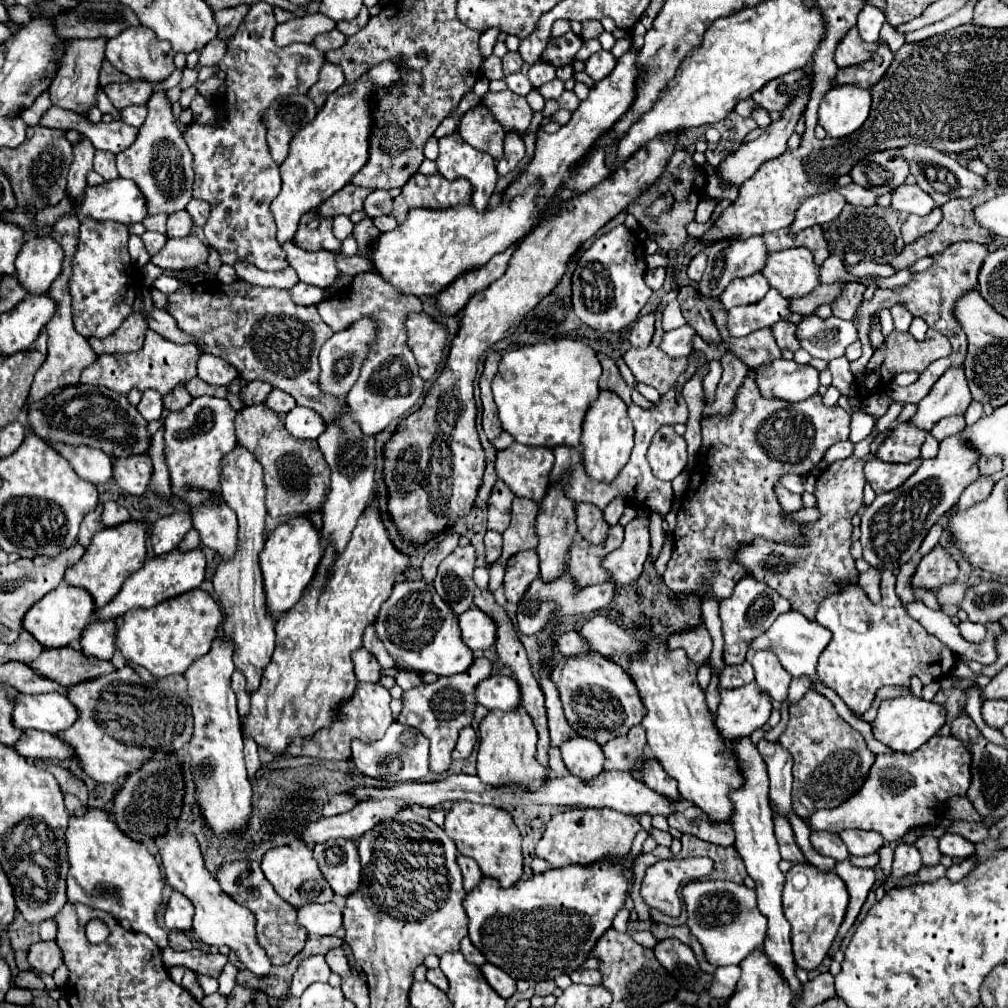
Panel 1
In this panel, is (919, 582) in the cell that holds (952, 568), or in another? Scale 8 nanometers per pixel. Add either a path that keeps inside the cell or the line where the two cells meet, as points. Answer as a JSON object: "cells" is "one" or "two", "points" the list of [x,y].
{"cells":"one","points":[[938,582]]}

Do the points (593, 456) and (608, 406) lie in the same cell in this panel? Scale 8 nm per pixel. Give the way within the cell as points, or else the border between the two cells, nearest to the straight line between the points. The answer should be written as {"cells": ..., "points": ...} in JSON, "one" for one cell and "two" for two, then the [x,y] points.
{"cells":"one","points":[[592,455],[597,415]]}

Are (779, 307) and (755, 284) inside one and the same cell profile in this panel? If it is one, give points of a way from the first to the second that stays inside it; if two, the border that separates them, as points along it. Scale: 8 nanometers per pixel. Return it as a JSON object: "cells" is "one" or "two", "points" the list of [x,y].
{"cells":"two","points":[[728,310],[732,310],[734,307],[737,306],[751,306],[752,303],[759,303],[760,299],[763,299],[768,294],[768,291],[771,288]]}

